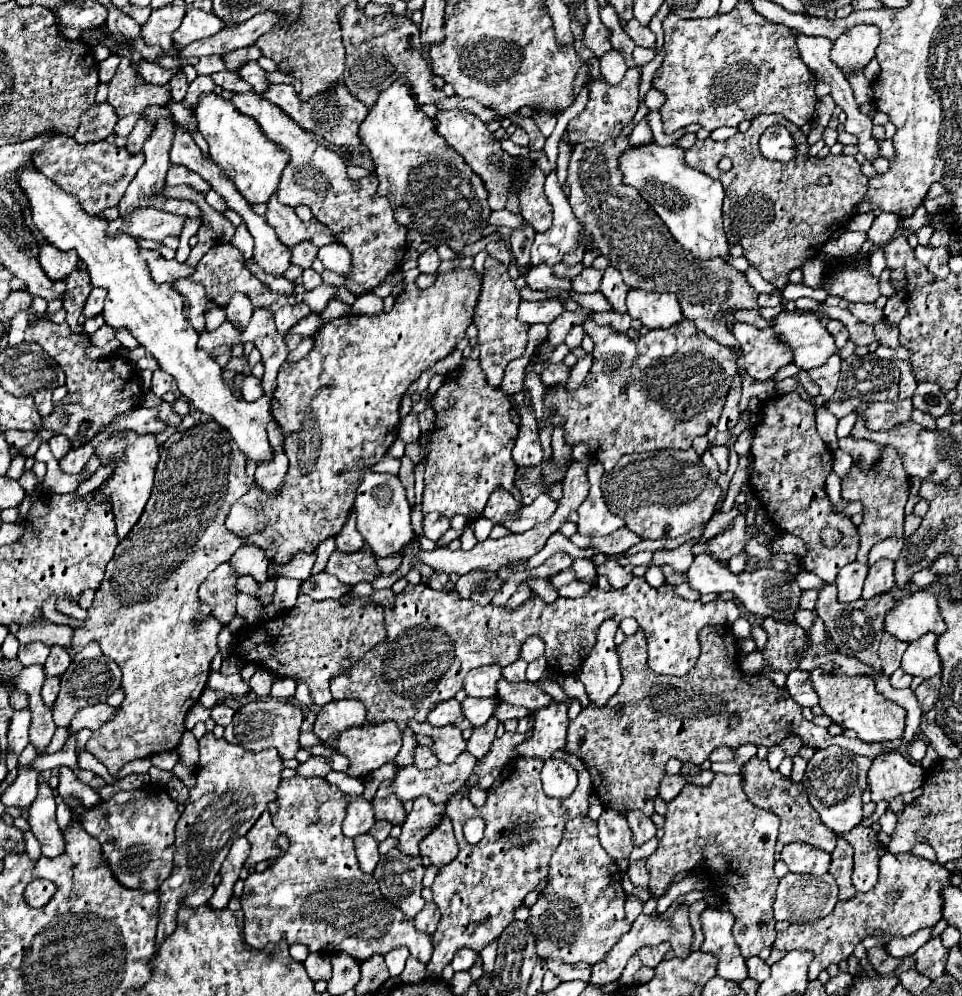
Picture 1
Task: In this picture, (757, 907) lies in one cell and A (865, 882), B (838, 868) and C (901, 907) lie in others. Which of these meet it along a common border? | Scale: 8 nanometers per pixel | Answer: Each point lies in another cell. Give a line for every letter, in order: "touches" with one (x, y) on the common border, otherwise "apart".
A: apart
B: apart
C: touches (775, 938)

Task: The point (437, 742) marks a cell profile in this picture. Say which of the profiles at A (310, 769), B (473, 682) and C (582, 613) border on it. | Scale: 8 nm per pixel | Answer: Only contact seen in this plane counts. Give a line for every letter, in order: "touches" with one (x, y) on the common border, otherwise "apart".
A: apart
B: apart
C: touches (416, 720)

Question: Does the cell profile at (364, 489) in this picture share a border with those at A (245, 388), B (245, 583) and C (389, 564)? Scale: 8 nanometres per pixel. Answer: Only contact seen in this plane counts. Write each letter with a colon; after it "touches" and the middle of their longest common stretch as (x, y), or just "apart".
A: apart
B: apart
C: touches (386, 556)

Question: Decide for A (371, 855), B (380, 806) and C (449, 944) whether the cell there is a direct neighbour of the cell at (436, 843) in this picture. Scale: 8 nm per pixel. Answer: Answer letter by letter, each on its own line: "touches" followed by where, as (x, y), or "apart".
A: apart
B: apart
C: touches (455, 840)

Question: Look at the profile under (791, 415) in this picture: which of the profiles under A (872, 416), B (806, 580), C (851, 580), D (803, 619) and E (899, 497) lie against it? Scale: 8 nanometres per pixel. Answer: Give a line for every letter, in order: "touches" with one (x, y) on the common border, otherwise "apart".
A: apart
B: touches (815, 574)
C: touches (842, 567)
D: apart
E: touches (858, 543)

